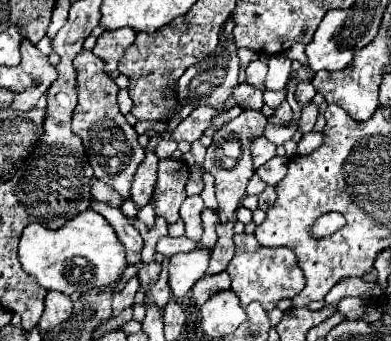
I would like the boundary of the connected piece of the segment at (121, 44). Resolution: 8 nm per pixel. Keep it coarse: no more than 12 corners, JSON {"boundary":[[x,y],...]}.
{"boundary":[[106,30],[92,50],[106,62],[104,72],[118,66],[136,32]]}

